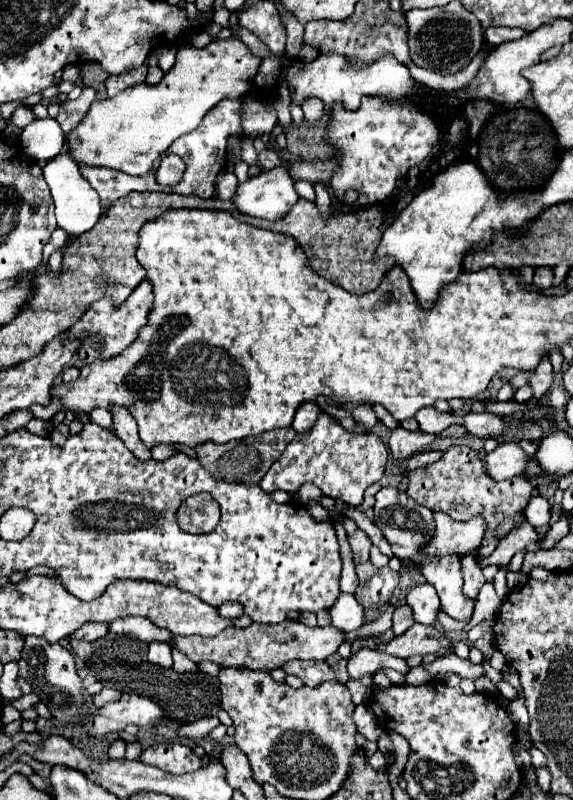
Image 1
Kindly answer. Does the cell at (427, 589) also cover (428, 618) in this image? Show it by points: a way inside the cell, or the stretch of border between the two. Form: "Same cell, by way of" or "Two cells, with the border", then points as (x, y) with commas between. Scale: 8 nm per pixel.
Same cell, by way of (428, 615)

